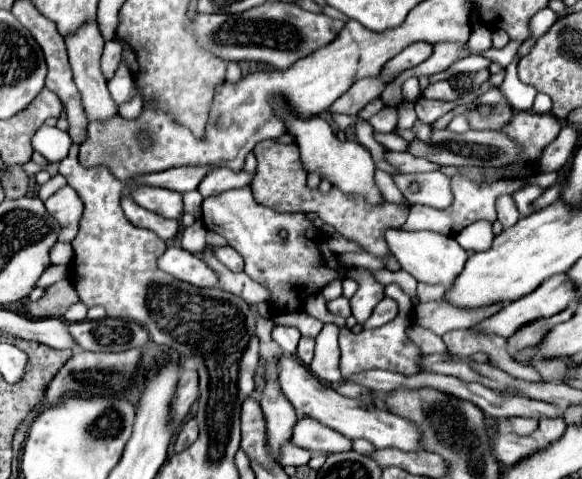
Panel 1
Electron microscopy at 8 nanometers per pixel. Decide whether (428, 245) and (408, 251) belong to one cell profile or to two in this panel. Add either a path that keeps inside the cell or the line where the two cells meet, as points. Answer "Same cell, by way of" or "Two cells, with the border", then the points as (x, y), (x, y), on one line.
Same cell, by way of (417, 247)

